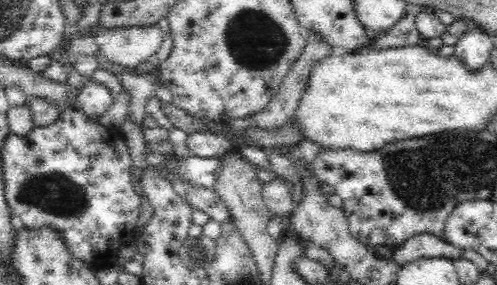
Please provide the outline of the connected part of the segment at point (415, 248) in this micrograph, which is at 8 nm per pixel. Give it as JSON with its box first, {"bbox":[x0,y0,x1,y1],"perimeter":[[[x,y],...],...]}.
{"bbox":[391,232,465,267],"perimeter":[[[426,232],[426,234],[416,234],[416,236],[406,240],[404,244],[394,248],[391,257],[401,267],[418,258],[445,257],[452,260],[460,259],[464,251],[465,249],[460,250],[460,248],[452,246],[450,242]]]}

